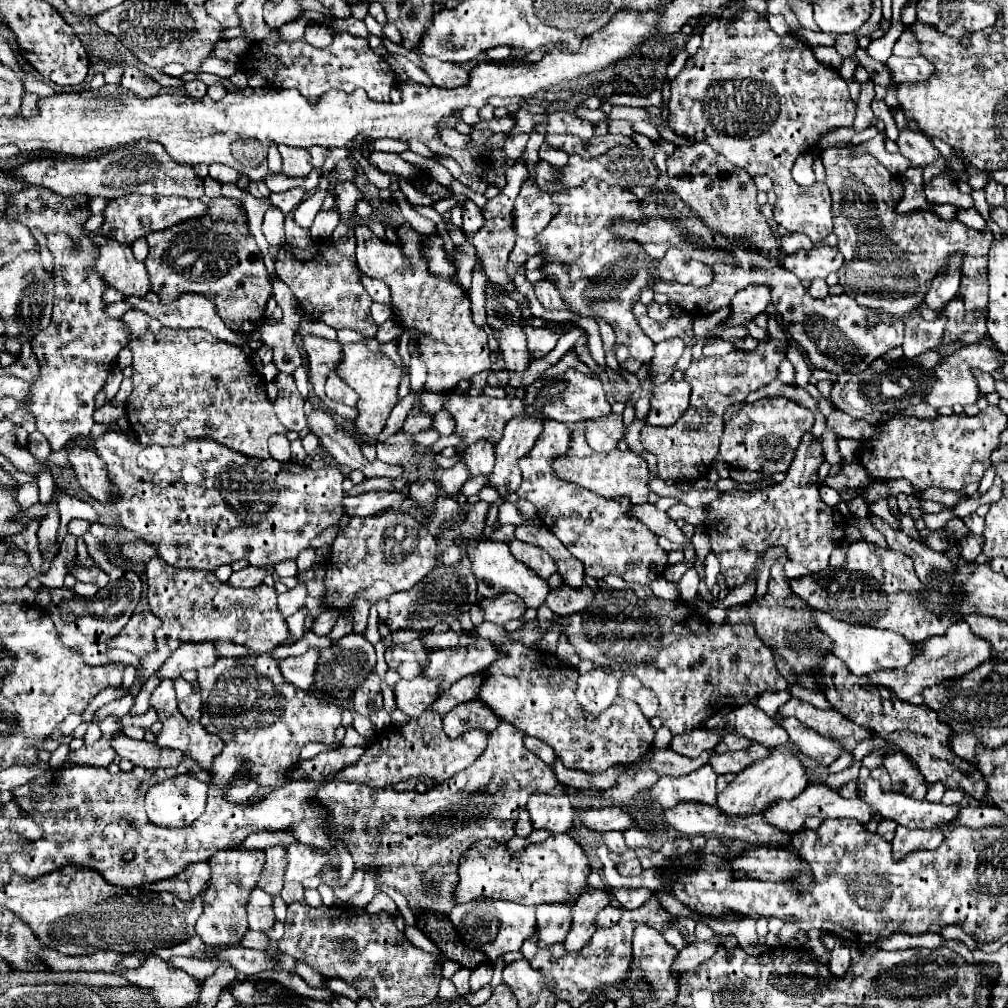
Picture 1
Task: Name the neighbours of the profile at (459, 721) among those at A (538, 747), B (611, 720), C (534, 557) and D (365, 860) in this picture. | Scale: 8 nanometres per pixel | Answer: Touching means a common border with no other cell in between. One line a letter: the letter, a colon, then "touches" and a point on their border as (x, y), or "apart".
A: apart
B: touches (489, 708)
C: apart
D: touches (496, 727)

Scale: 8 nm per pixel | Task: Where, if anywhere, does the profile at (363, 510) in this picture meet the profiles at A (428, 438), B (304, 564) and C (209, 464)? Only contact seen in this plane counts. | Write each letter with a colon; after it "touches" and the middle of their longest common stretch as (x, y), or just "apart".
A: apart
B: apart
C: touches (343, 505)

